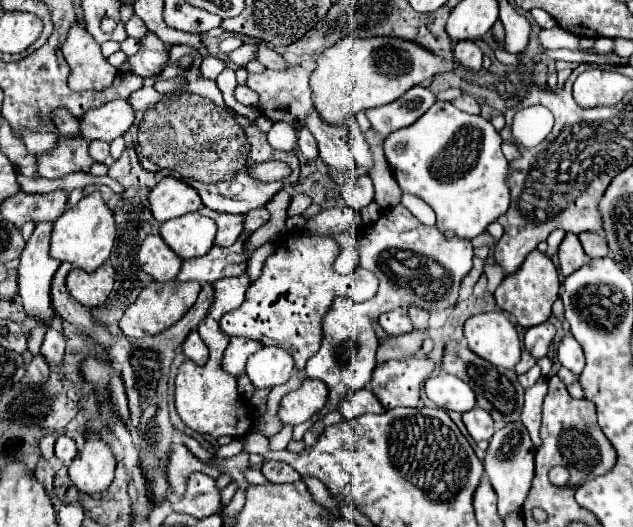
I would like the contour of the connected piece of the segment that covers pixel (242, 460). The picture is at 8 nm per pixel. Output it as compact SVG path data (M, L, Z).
M243 451L229 459L212 459L208 465L216 467L221 473L229 474L239 488L247 490L250 486L244 477L244 471L249 466L249 454L247 452Z

